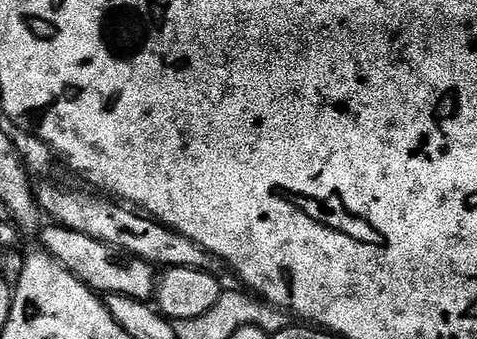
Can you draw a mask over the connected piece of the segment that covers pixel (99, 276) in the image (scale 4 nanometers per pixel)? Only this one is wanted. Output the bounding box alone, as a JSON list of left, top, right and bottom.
[41,226,156,301]

